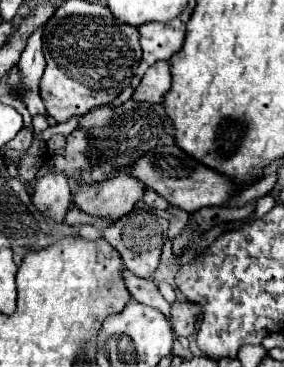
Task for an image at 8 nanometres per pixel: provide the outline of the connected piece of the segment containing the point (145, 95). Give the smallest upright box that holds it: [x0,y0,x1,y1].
[133,61,171,103]

